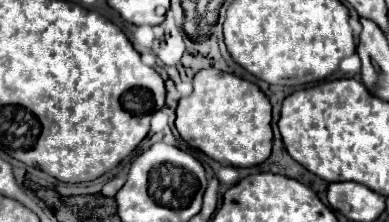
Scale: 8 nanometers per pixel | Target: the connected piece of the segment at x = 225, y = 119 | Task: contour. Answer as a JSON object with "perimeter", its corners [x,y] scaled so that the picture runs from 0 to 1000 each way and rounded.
{"perimeter":[[[535,306],[535,315],[514,315],[499,342],[494,423],[463,441],[458,486],[452,486],[452,586],[483,658],[524,685],[535,712],[560,721],[576,748],[627,757],[627,748],[668,739],[694,703],[694,676],[699,676],[699,568],[694,568],[699,523],[694,523],[694,505],[699,505],[699,477],[694,477],[684,423],[658,378],[622,360],[612,342],[581,333],[581,324],[560,324],[555,306]]]}

